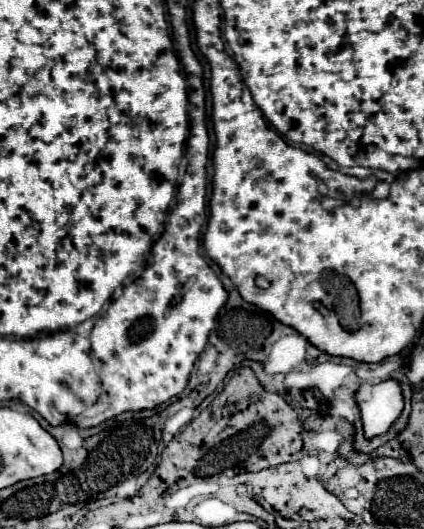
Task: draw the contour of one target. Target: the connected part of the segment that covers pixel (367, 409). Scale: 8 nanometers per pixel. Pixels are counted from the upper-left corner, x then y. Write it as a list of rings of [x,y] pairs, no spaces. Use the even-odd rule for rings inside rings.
[[[386,380],[374,386],[372,398],[368,402],[360,402],[366,438],[374,438],[378,434],[388,432],[388,428],[400,416],[402,408],[404,408],[402,392],[396,380]]]

